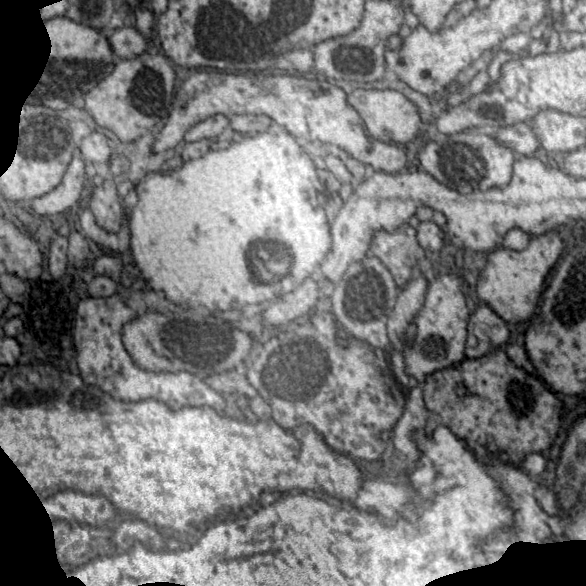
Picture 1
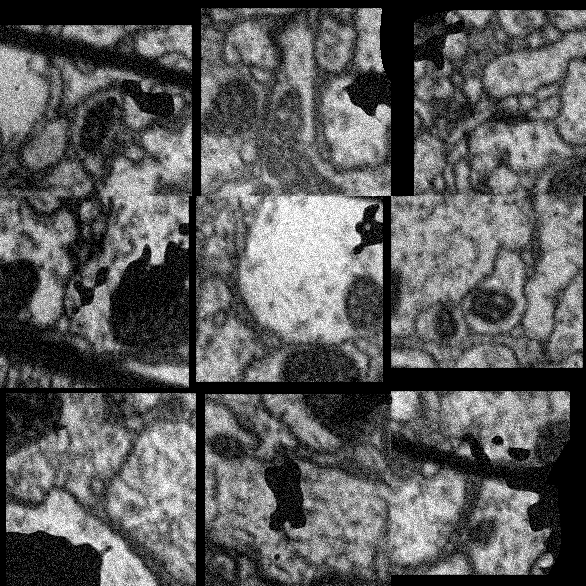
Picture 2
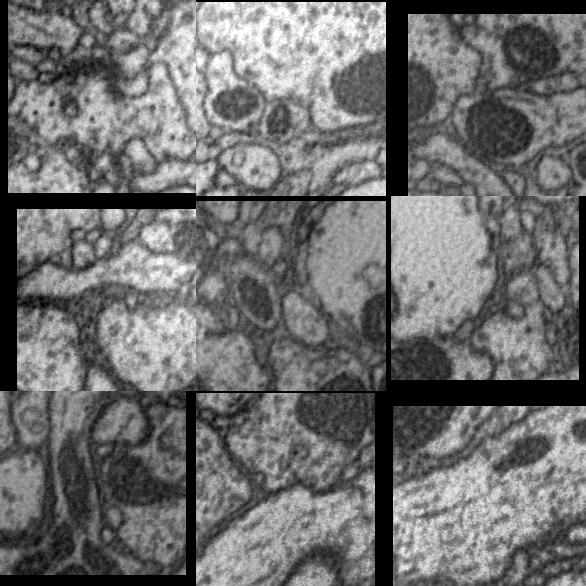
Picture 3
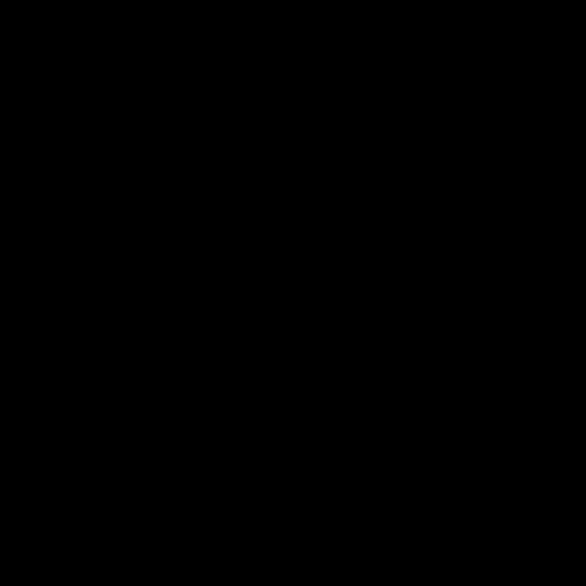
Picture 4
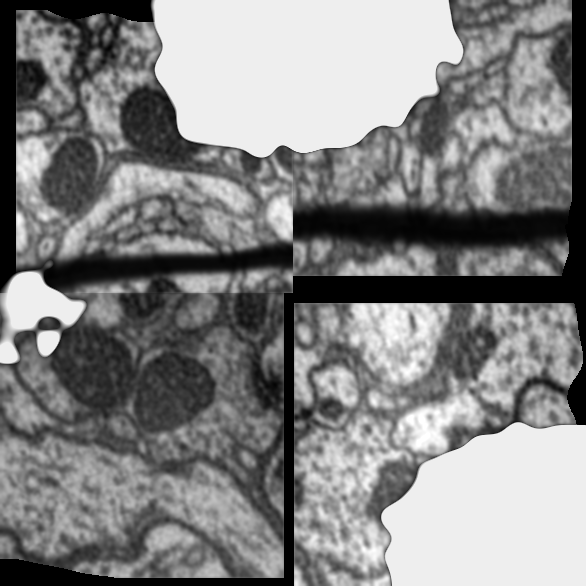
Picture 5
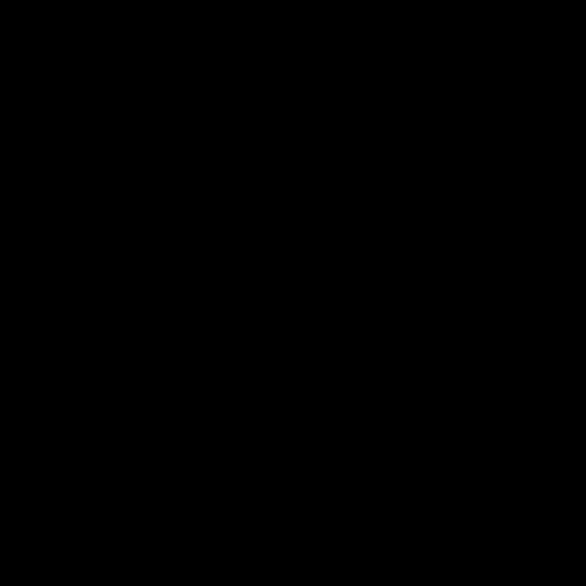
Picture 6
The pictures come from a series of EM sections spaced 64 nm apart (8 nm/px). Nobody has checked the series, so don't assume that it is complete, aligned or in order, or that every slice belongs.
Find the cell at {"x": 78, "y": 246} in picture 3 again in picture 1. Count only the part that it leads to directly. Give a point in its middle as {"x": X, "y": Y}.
{"x": 578, "y": 164}

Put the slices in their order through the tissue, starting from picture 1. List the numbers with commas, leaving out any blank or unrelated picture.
1, 5, 2, 3

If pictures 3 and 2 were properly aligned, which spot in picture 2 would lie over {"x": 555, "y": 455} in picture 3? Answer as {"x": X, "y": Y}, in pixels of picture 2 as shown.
{"x": 209, "y": 459}

